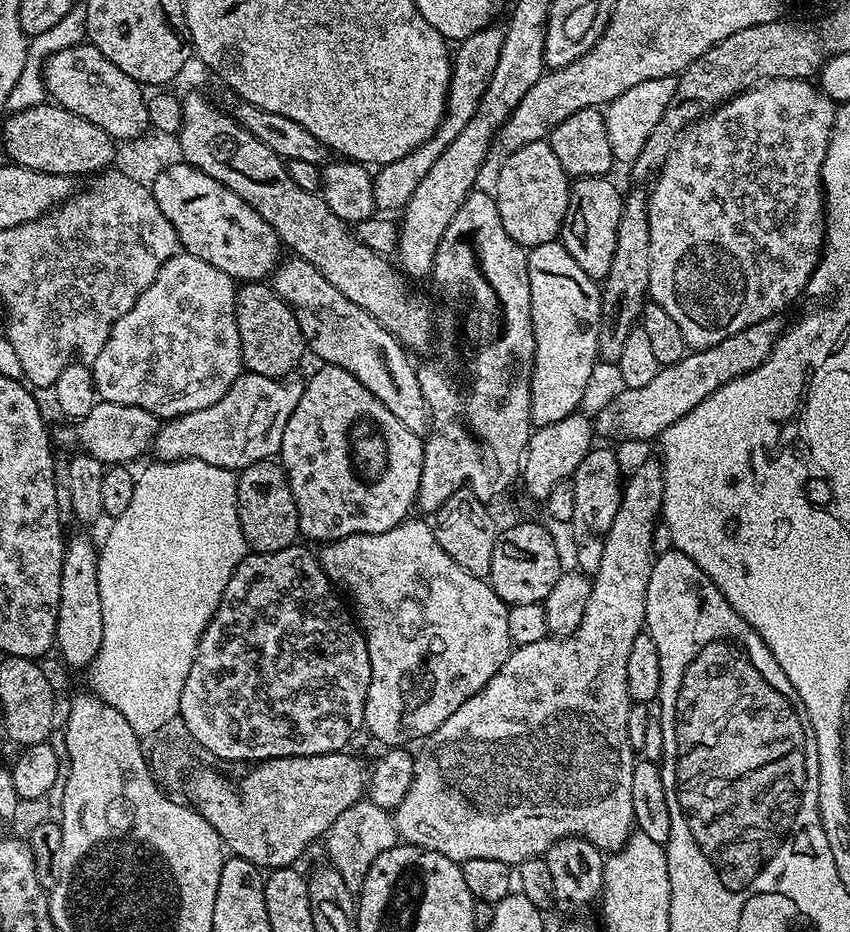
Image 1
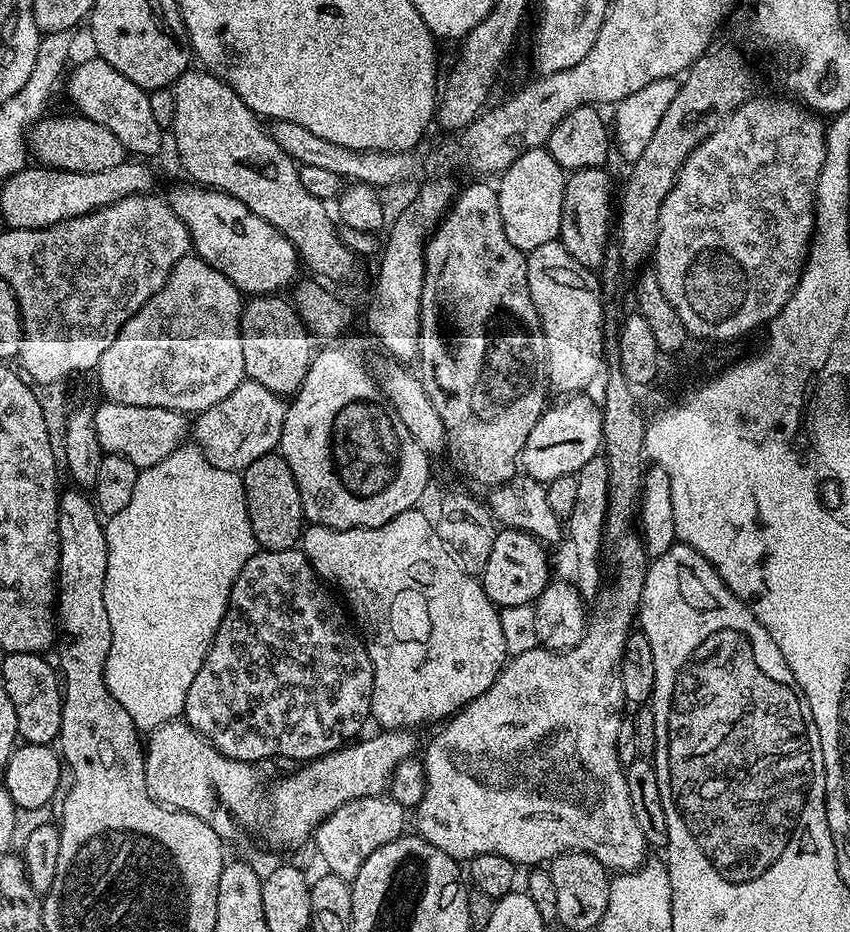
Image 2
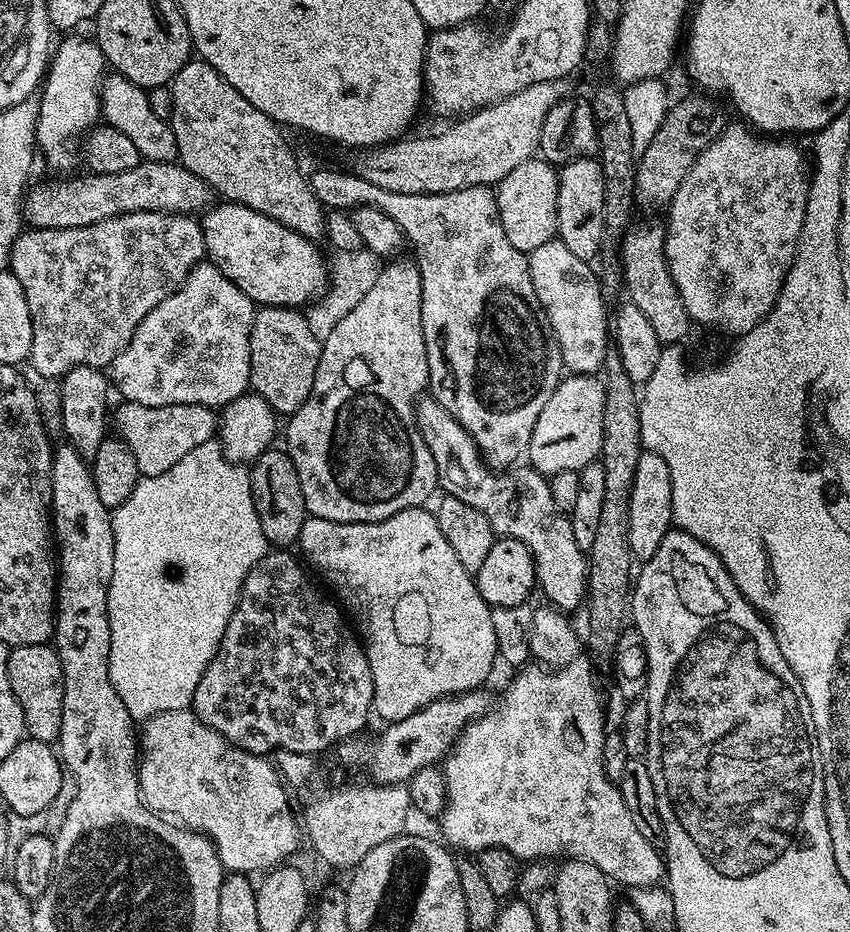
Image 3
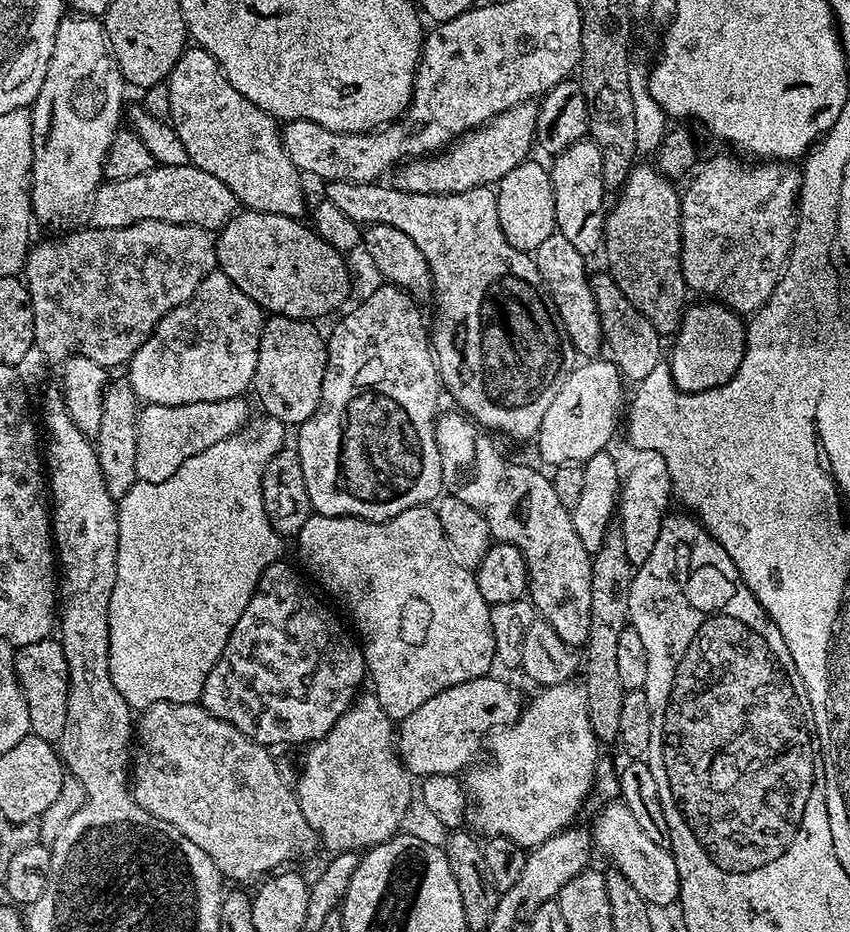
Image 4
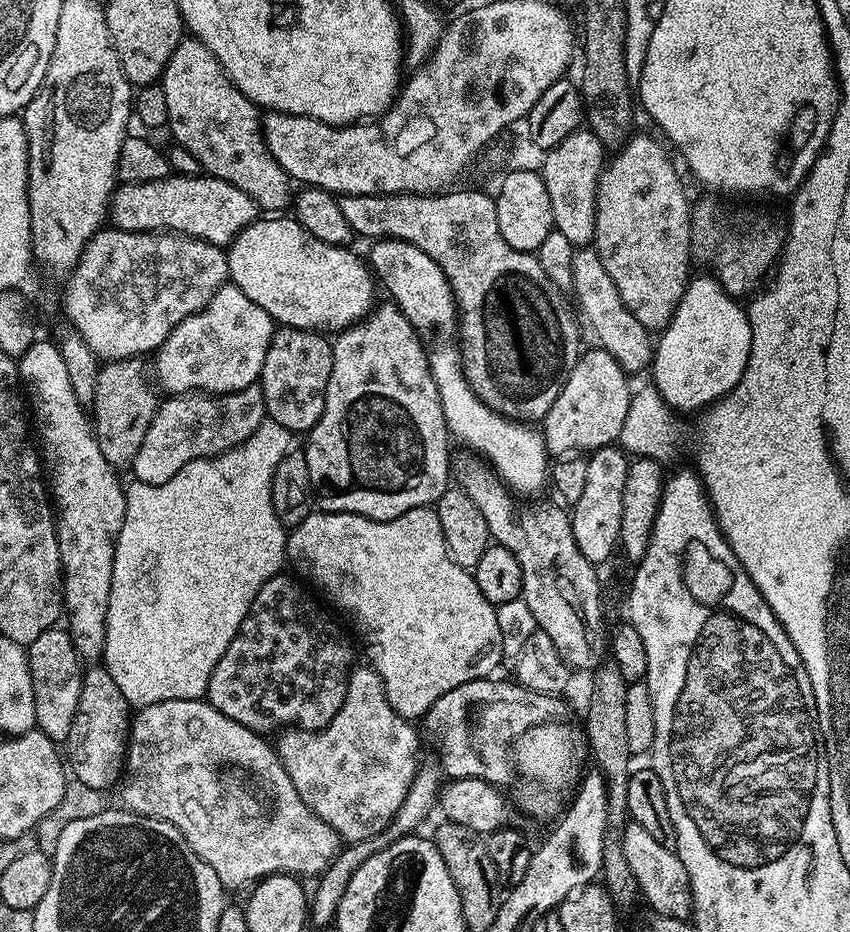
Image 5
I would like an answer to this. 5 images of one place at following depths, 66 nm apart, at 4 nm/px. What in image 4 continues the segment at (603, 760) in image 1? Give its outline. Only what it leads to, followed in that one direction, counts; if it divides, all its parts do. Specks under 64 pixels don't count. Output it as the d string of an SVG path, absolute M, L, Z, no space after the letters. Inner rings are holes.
M569 682L549 688L541 687L537 692L540 693L533 700L527 701L524 711L514 723L491 733L490 748L492 744L496 764L488 764L485 768L473 767L466 779L466 792L470 797L470 824L471 820L473 824L471 827L477 833L484 832L485 837L510 838L510 842L518 842L518 846L526 850L546 843L575 821L572 819L579 814L584 799L593 795L598 761L598 741L590 726L585 689L579 683ZM608 802L602 808L596 821L590 824L592 843L599 854L608 856L607 863L626 876L649 906L664 908L667 904L675 905L680 899L680 879L671 851L653 842L622 802Z

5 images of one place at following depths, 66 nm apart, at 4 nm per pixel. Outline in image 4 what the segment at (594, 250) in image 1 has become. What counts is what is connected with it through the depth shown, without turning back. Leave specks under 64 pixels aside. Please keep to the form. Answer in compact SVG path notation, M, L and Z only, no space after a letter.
M590 138L574 142L566 150L555 153L553 164L550 164L552 185L554 186L554 210L556 211L556 227L586 258L591 257L591 252L601 247L604 242L604 217L606 203L604 196L606 189L602 174L602 157L598 146Z

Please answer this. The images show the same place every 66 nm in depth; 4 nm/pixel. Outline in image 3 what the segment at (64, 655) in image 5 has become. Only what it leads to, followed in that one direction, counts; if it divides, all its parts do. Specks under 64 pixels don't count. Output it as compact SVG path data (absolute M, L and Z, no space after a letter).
M51 643L34 646L18 646L8 654L8 677L10 690L22 706L24 726L27 735L44 744L59 741L62 730L62 694L64 693L64 675L62 662Z

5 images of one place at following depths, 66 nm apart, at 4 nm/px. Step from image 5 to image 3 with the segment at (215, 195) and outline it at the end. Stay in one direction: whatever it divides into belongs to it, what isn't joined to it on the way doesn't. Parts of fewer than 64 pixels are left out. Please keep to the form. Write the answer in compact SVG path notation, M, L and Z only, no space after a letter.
M144 160L130 170L118 174L84 174L73 180L52 180L49 184L33 183L25 191L22 216L32 228L77 228L102 222L131 212L170 212L200 214L213 203L213 189L190 174L179 162L167 164Z

